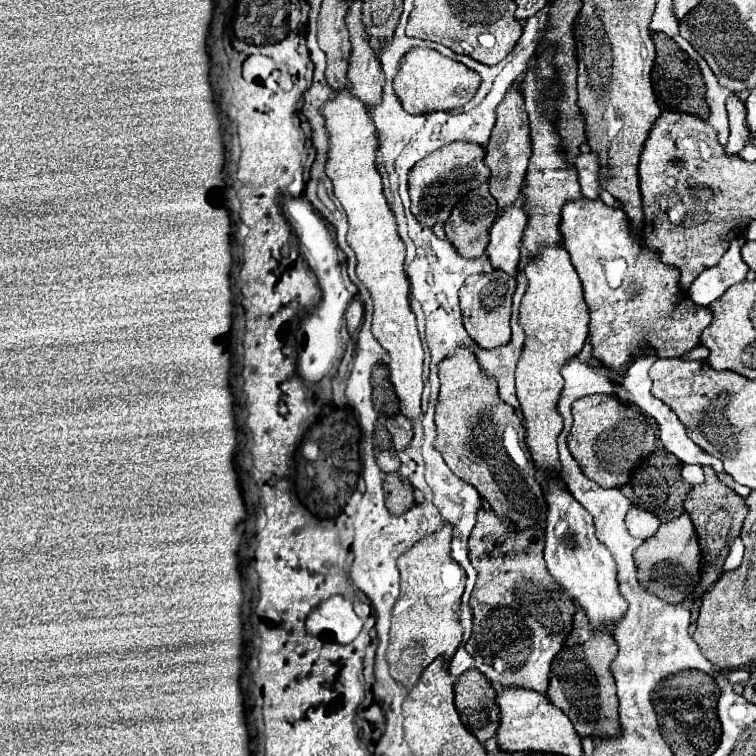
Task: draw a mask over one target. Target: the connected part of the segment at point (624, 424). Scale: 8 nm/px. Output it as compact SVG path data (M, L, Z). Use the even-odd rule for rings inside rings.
M593 394L573 402L573 428L567 438L569 452L579 462L583 474L603 488L623 486L633 470L655 450L657 426L641 412L621 404L615 396Z

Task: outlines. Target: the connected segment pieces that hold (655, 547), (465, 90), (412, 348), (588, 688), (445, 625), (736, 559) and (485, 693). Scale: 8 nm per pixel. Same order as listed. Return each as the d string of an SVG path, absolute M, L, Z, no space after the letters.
M687 512L665 522L653 538L647 538L635 554L637 578L647 586L649 592L665 598L667 602L679 604L687 600L699 586L703 576L703 552L697 542L697 530Z
M413 48L411 54L405 54L405 58L401 62L401 70L393 80L393 88L395 88L403 108L409 114L429 114L429 112L435 112L435 110L447 110L449 112L449 110L463 108L475 96L479 86L481 86L481 76L477 72L473 72L465 64L461 64L453 58L447 58L447 56L443 56L443 54L439 54L437 50L431 50L431 48Z
M349 88L337 92L335 98L321 108L321 112L331 134L327 176L331 178L333 192L349 218L347 242L357 256L357 276L371 292L375 304L373 336L391 358L391 382L401 402L401 412L413 420L421 412L419 402L423 390L423 346L415 326L415 314L409 306L409 280L403 268L405 244L397 234L397 222L383 196L381 176L375 168L375 150L379 146L377 130L367 108L351 96Z
M579 608L573 618L573 632L567 638L561 654L553 660L551 682L547 698L573 722L575 732L581 738L617 738L623 730L617 714L617 690L615 678L611 672L611 662L617 656L617 644L607 630L593 634L585 612Z
M445 524L441 530L419 540L397 560L401 572L401 596L391 612L387 662L393 678L405 688L411 688L437 656L451 660L463 640L459 608L467 574L463 566L451 558L451 540L453 526Z
M735 538L733 540L733 546L731 546L731 552L729 552L729 556L727 556L727 560L725 560L725 566L723 566L723 572L727 574L727 572L733 572L739 564L741 564L741 560L743 560L743 542L741 542L741 538Z
M471 668L455 682L455 708L467 730L481 742L495 736L499 726L499 706L493 684L477 670Z

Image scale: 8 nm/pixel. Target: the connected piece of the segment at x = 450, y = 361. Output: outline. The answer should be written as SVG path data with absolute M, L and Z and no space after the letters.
M457 348L457 352L445 358L439 366L441 392L435 408L435 424L437 424L437 450L441 452L447 466L467 484L475 486L477 492L485 498L491 510L501 518L509 520L517 530L527 530L531 526L543 526L543 488L535 478L535 468L525 446L525 428L517 418L515 410L501 402L497 396L497 384L481 374L477 360L469 350Z

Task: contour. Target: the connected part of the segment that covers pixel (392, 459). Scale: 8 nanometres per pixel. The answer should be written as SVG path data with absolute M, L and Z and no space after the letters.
M387 450L387 452L379 452L377 454L377 466L389 474L389 472L397 472L401 468L401 462L399 462L399 456L395 450Z

